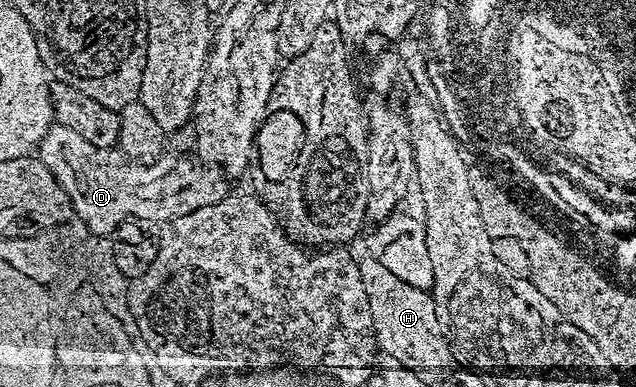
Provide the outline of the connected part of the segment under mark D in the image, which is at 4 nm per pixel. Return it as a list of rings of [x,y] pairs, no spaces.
[[[56,122],[50,124],[47,134],[45,135],[45,139],[42,140],[39,145],[39,159],[45,163],[47,170],[51,170],[51,174],[57,179],[59,186],[63,186],[63,190],[67,194],[67,198],[73,207],[74,217],[76,217],[80,223],[84,224],[90,232],[98,234],[112,234],[112,232],[114,232],[114,230],[116,230],[116,228],[120,226],[124,220],[136,220],[138,222],[149,222],[145,220],[161,220],[160,222],[168,222],[170,220],[174,220],[175,218],[179,218],[183,214],[191,214],[191,210],[203,210],[203,206],[215,206],[215,202],[222,200],[222,198],[224,198],[230,191],[230,181],[226,179],[226,177],[222,175],[218,169],[212,166],[206,166],[198,162],[196,159],[193,159],[193,161],[188,160],[185,156],[169,155],[170,154],[162,154],[156,157],[156,159],[152,162],[138,162],[128,158],[120,158],[121,160],[115,160],[110,157],[112,155],[108,151],[92,147],[91,142],[87,142],[81,135],[75,134],[75,130],[67,130],[67,126],[63,126],[62,124],[58,124]]]

